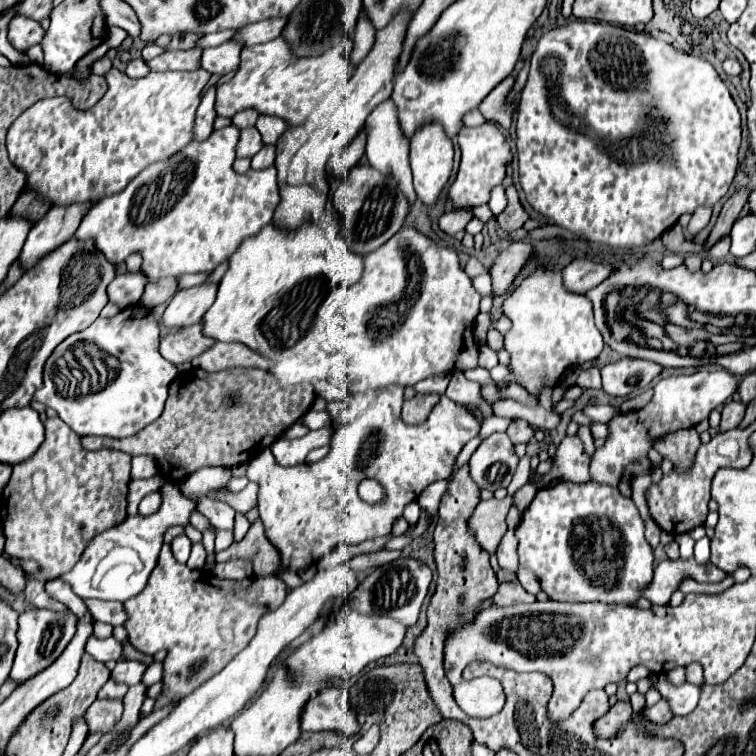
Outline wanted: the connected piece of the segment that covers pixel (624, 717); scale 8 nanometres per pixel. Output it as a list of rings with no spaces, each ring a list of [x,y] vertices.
[[[618,700],[614,706],[610,706],[610,710],[600,716],[600,720],[594,722],[592,730],[598,738],[614,738],[616,734],[620,734],[620,730],[626,726],[626,722],[630,722],[632,718],[632,706],[630,702],[622,702]]]

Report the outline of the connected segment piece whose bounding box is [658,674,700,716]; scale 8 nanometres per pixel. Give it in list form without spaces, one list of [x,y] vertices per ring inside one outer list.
[[[660,676],[660,686],[658,686],[662,698],[666,698],[670,702],[670,708],[676,716],[686,716],[690,714],[700,698],[700,686],[694,684],[682,684],[682,686],[670,686],[666,682],[666,676]]]

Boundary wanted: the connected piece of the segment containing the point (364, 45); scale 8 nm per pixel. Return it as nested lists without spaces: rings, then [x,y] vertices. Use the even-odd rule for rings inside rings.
[[[362,14],[362,18],[360,18],[358,24],[356,24],[354,50],[352,50],[352,54],[350,54],[350,62],[352,62],[354,68],[368,56],[368,52],[370,52],[372,46],[374,46],[374,42],[376,42],[376,30],[370,26],[368,18]]]

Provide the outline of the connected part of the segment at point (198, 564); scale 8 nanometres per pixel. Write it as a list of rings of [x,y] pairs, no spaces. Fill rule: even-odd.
[[[196,542],[192,544],[192,554],[188,558],[188,566],[190,568],[202,568],[204,566],[204,560],[206,560],[206,550],[204,550],[204,544],[202,542]]]

